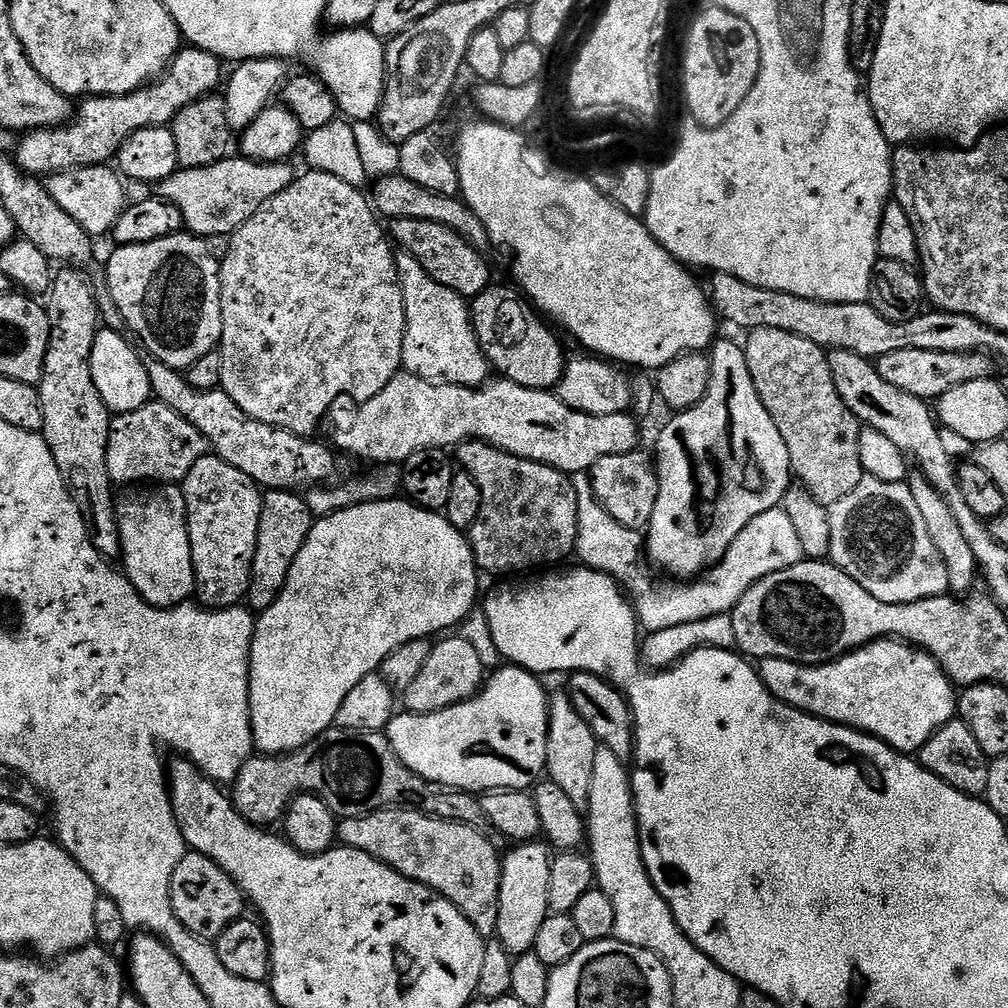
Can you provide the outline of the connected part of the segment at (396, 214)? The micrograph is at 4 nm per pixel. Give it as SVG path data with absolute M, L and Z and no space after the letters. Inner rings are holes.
M399 174L385 176L379 182L373 183L371 188L371 203L381 217L387 218L389 221L401 220L402 218L433 220L442 226L452 228L459 236L466 238L470 244L478 249L484 250L489 247L484 224L478 222L478 214L474 214L474 210L470 210L470 206L465 204L460 196L434 194L434 190L425 190L423 186L417 186L416 183L410 182L410 178Z

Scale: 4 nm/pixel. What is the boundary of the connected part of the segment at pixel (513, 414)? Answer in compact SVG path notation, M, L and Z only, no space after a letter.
M401 370L394 378L390 378L390 382L386 382L386 387L379 394L374 394L374 398L363 401L357 408L360 409L349 422L348 429L337 434L335 447L341 453L349 452L360 460L373 460L376 466L400 466L410 458L410 454L418 450L452 450L473 440L481 440L484 444L492 444L510 453L511 456L575 474L588 472L602 458L614 454L630 454L641 447L640 428L632 414L582 414L578 410L570 410L570 406L566 406L566 402L562 402L555 391L518 386L512 380L503 378L489 379L487 384L482 384L479 388L467 388L457 384L435 384Z

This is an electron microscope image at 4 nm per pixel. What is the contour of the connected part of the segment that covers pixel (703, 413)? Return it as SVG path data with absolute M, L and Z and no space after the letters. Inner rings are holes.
M717 339L710 349L710 359L710 386L702 402L675 413L656 440L658 502L654 502L654 514L646 529L646 556L657 569L666 568L678 578L696 578L714 567L754 518L783 505L786 490L794 480L790 450L786 450L774 418L766 414L758 390L754 390L743 347L732 340Z

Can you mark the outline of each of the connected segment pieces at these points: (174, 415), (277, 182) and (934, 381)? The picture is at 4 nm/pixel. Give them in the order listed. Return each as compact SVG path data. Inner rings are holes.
M149 402L133 412L112 416L106 466L116 486L140 486L145 482L152 486L179 485L190 474L190 466L208 451L208 440L182 414L165 404Z
M236 154L229 159L214 162L214 166L180 168L158 185L158 195L160 199L182 210L184 227L191 235L228 238L250 218L254 218L254 214L258 214L258 210L262 210L270 198L282 194L286 186L295 182L298 172L290 165L283 160L261 164L258 160L246 160Z
M893 350L891 354L882 354L875 360L878 374L890 386L914 394L914 398L925 402L936 402L942 394L962 386L966 382L978 382L993 375L993 357L986 352L951 352L950 350Z

